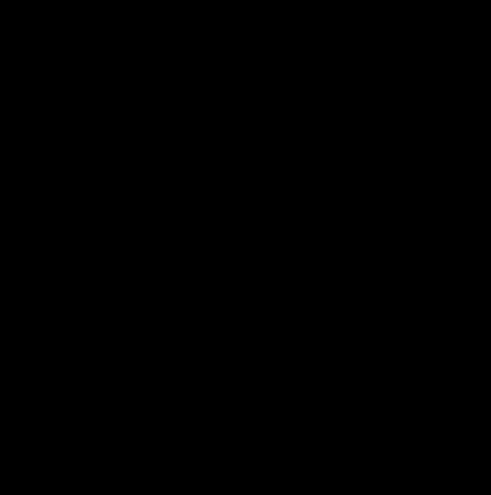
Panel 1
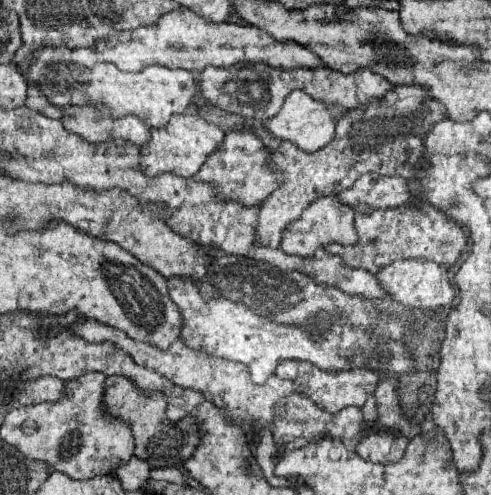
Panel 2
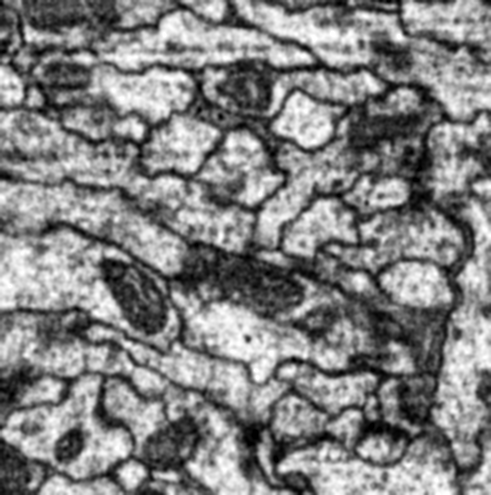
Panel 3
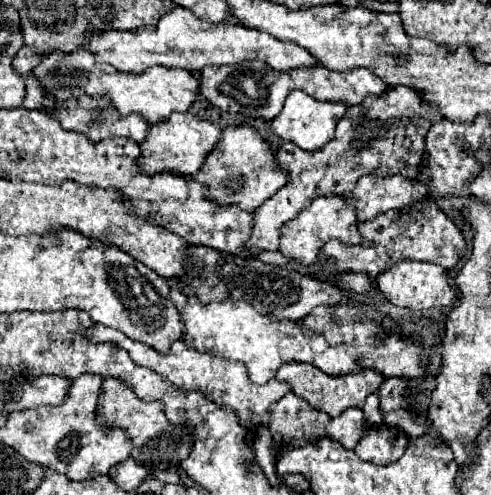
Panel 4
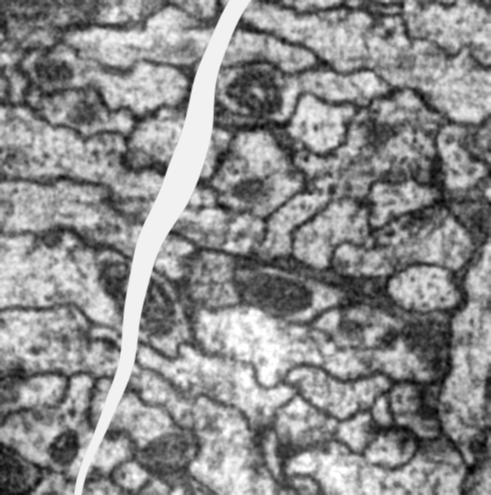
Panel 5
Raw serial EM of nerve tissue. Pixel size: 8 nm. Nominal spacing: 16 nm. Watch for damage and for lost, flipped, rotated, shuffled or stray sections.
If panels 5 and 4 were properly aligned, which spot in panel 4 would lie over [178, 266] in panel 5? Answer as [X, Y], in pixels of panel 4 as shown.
[168, 263]

